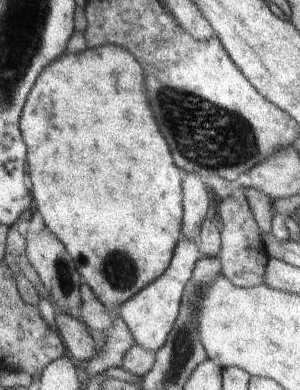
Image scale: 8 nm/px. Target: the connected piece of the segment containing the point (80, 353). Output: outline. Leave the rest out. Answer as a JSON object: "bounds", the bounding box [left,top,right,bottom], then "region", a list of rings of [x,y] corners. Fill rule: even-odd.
{"bounds":[55,312,99,360],"region":[[[57,312],[55,320],[58,333],[72,356],[80,360],[90,360],[99,354],[97,344],[84,322],[66,312]]]}

